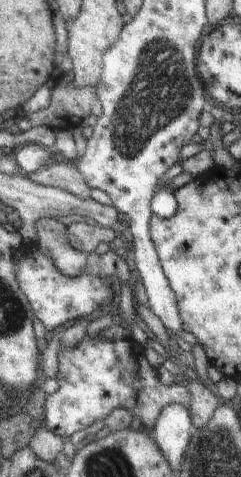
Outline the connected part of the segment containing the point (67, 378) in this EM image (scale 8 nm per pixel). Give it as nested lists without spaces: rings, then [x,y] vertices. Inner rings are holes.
[[[84,337],[73,348],[60,350],[58,379],[60,388],[46,396],[45,414],[49,427],[64,438],[74,436],[76,432],[92,426],[94,422],[108,418],[116,408],[124,407],[133,410],[133,416],[138,415],[142,419],[142,426],[152,430],[155,420],[160,411],[172,403],[180,403],[189,407],[190,395],[183,388],[184,382],[177,380],[175,384],[164,386],[156,377],[156,374],[144,358],[143,349],[139,348],[138,342],[133,338],[126,340],[94,340],[93,337]]]

